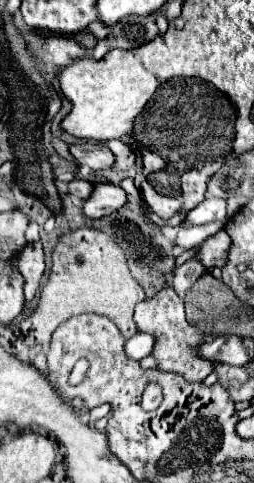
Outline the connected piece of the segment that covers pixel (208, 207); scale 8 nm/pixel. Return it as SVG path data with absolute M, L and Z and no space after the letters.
M205 198L187 214L187 224L205 224L227 216L227 202L223 198Z

